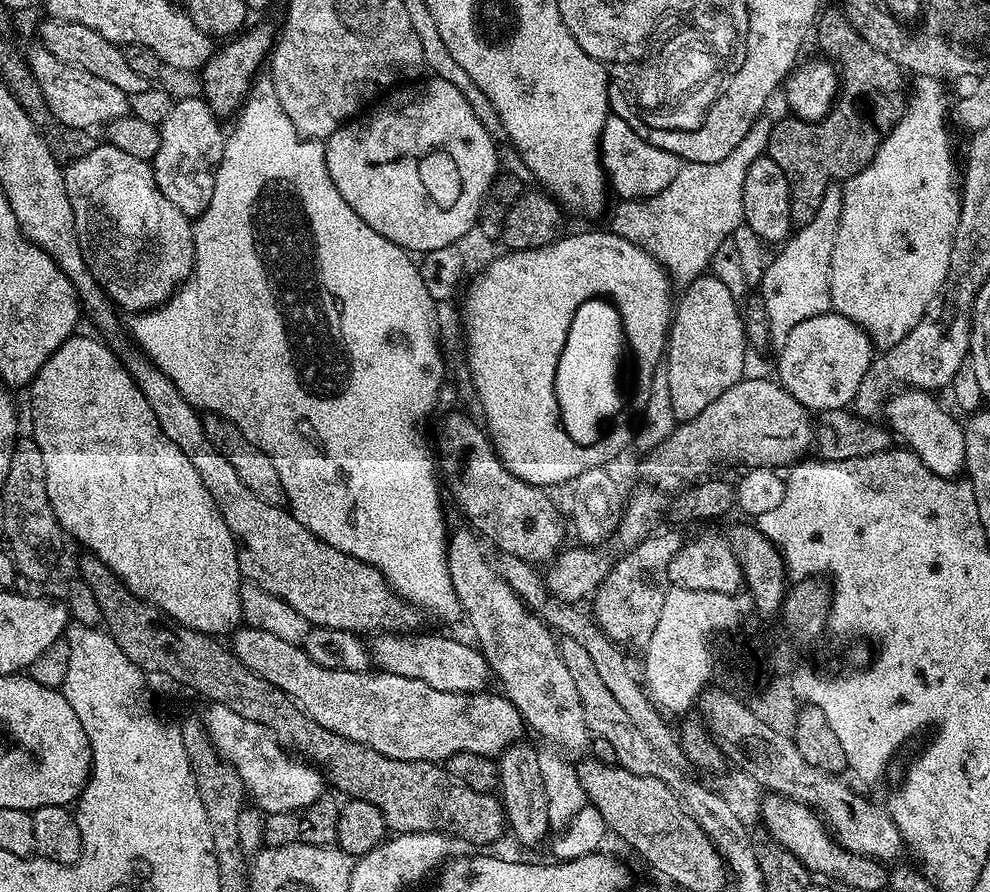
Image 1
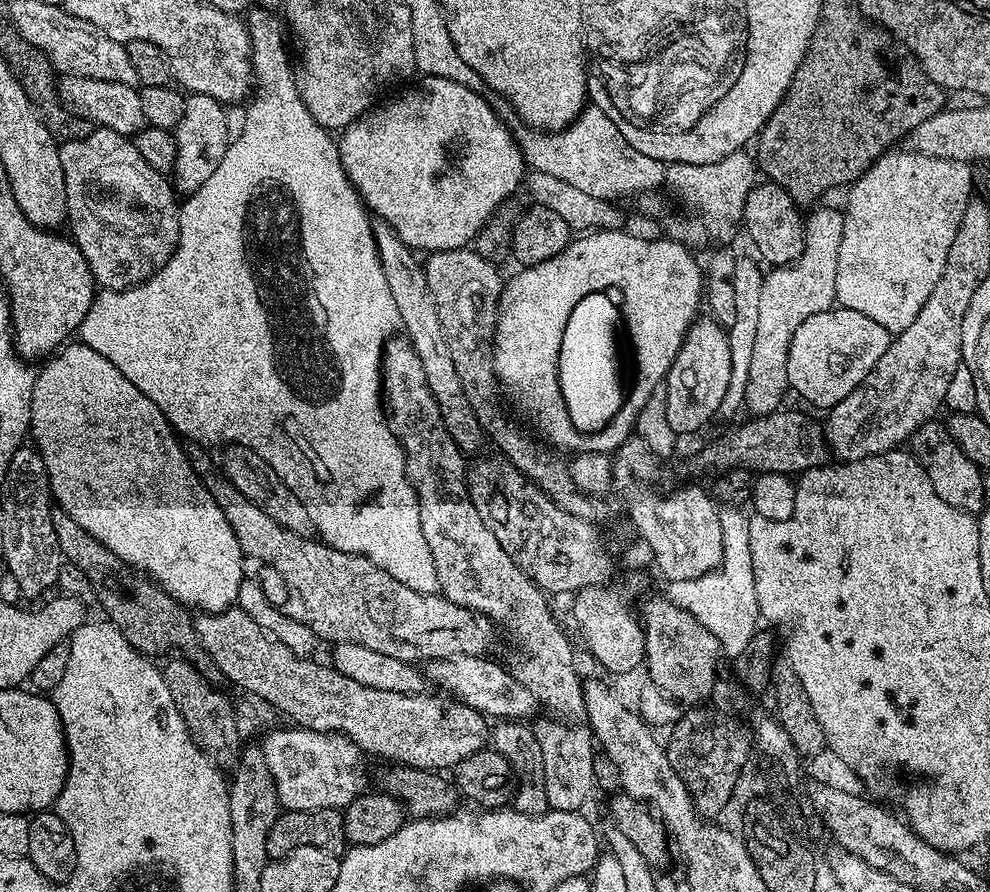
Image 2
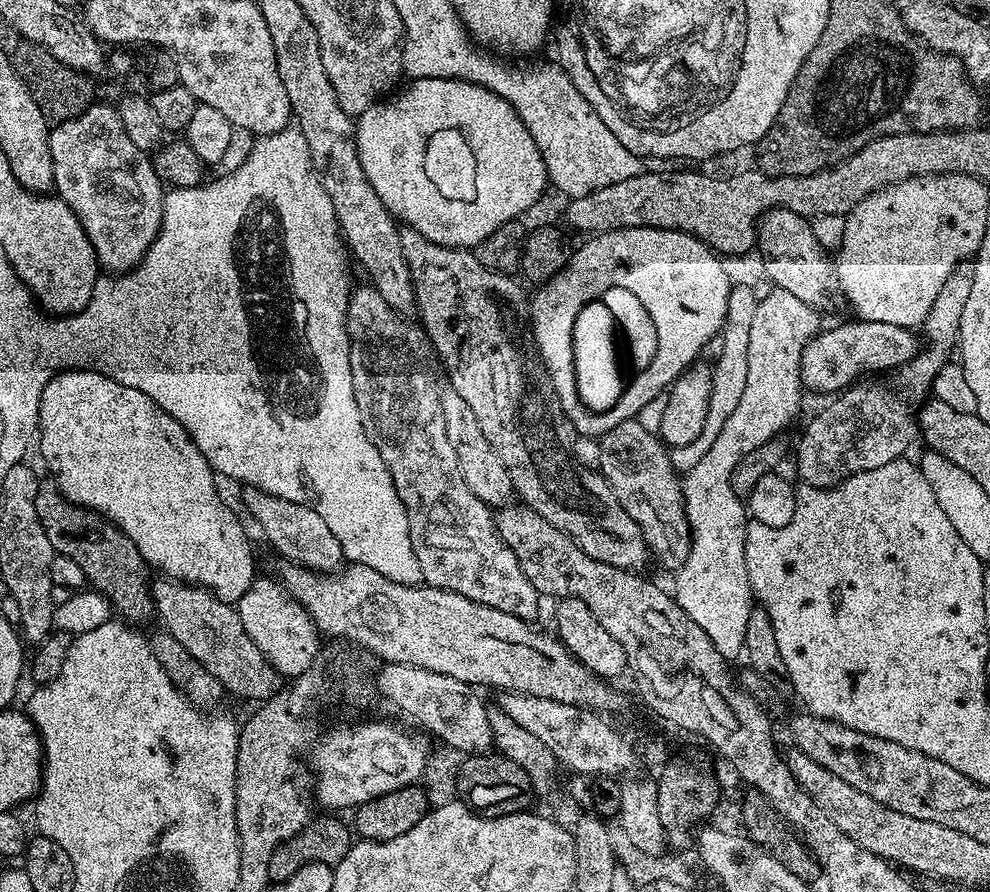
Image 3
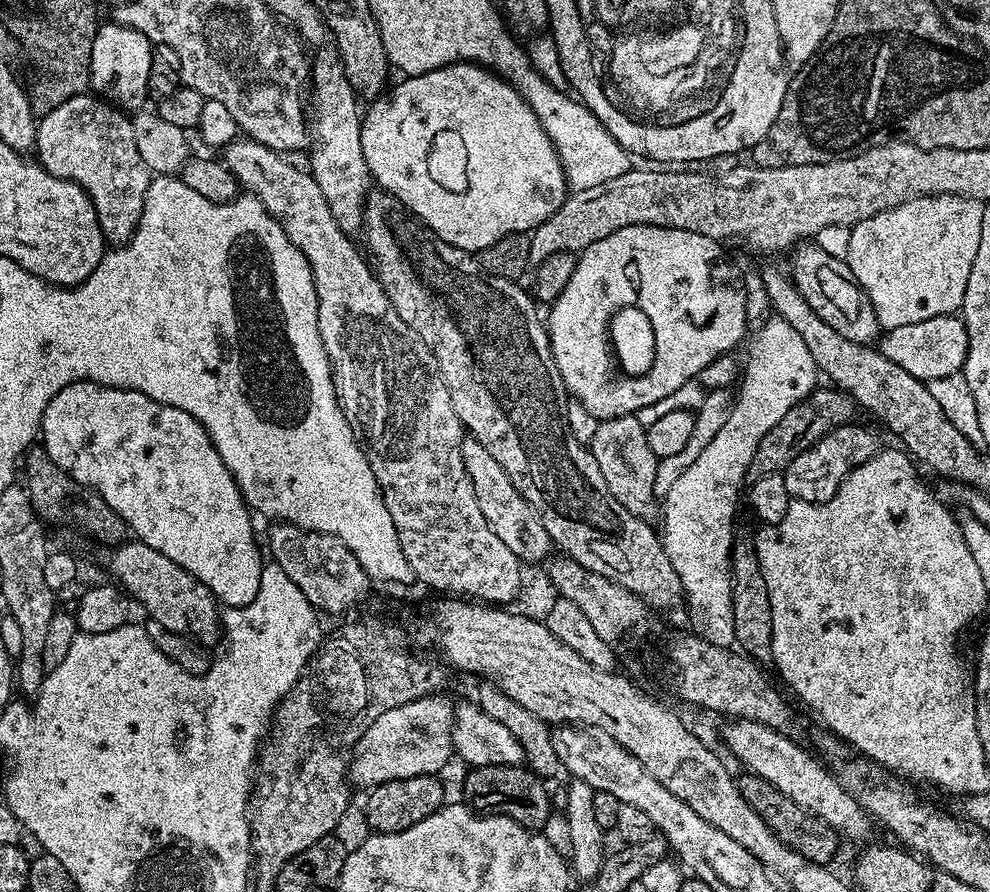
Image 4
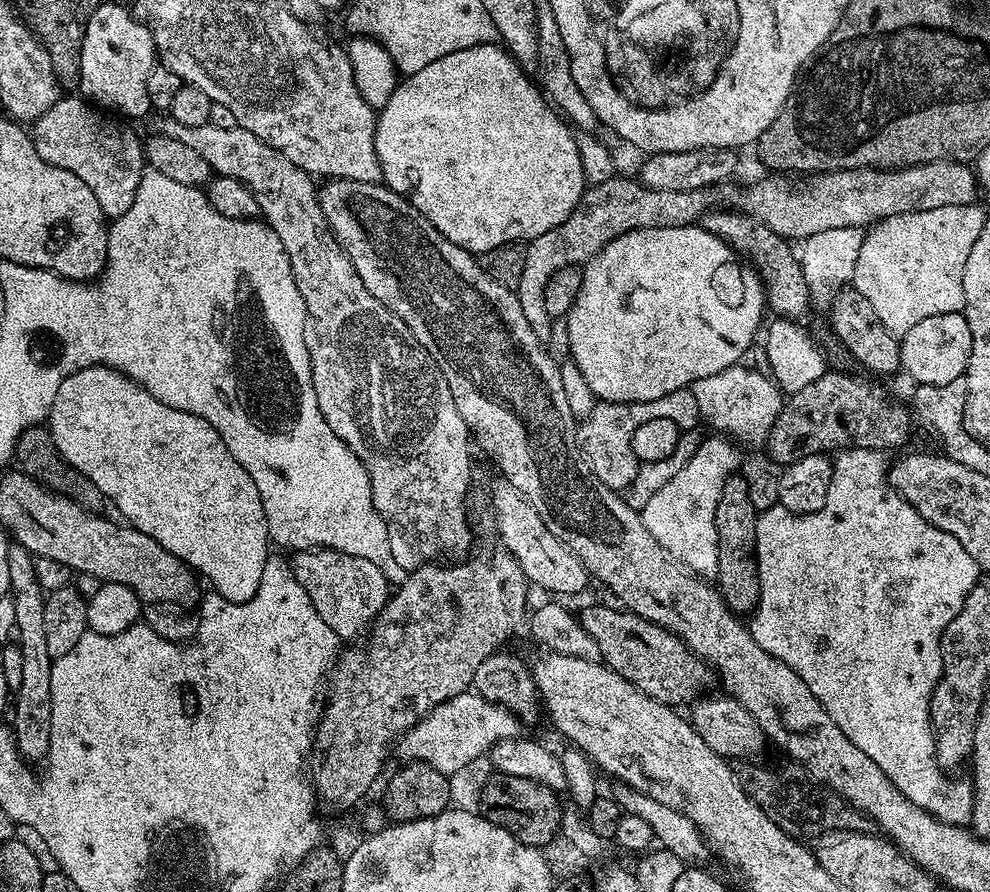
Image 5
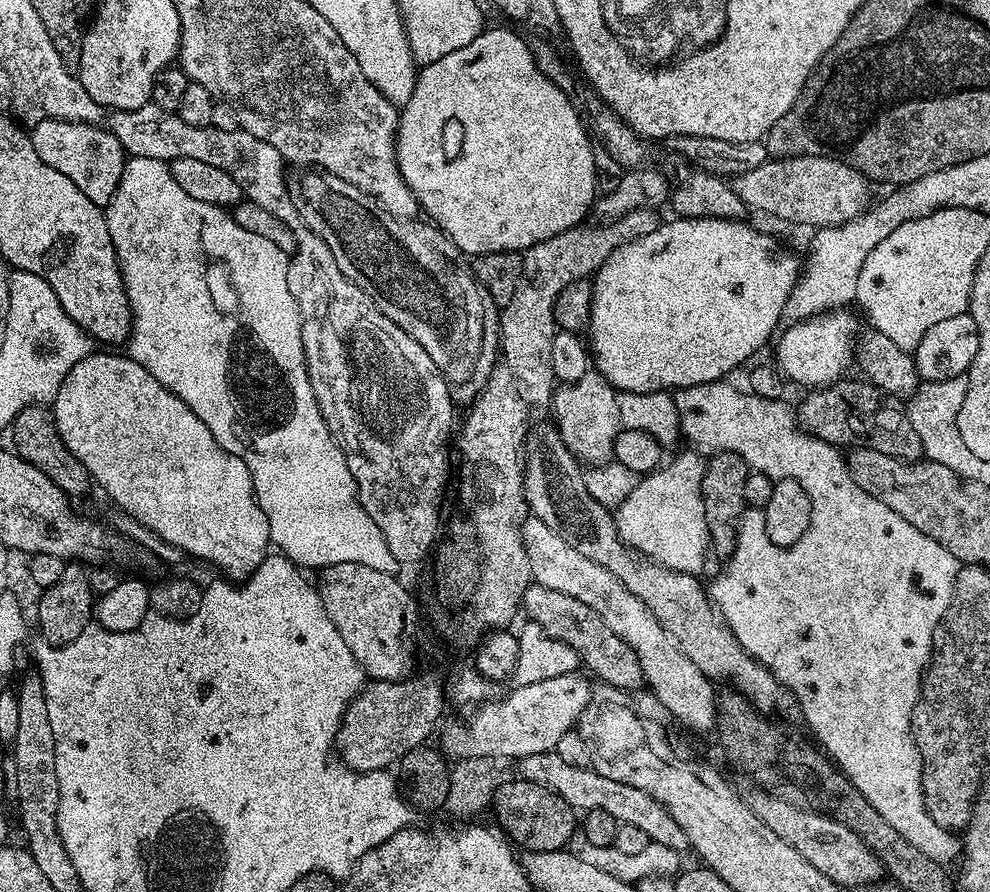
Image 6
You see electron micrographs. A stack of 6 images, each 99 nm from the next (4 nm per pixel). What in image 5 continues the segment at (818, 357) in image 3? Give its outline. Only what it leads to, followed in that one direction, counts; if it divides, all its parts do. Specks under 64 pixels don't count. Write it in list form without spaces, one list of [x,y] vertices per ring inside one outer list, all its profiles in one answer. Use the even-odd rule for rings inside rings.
[[[963,312],[938,314],[934,318],[925,318],[918,326],[910,326],[910,330],[900,340],[901,369],[916,384],[930,386],[946,386],[946,382],[954,382],[954,378],[965,375],[972,353],[970,338],[970,322],[966,322]]]

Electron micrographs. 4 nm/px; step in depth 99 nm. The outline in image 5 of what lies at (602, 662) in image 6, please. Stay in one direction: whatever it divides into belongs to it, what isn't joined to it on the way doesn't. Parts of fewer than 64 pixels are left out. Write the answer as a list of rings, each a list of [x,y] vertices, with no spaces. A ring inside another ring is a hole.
[[[592,604],[578,612],[581,626],[598,642],[600,660],[626,682],[642,690],[650,698],[669,706],[691,705],[705,690],[714,684],[714,673],[699,656],[687,648],[672,632],[642,618],[623,607],[607,608]]]

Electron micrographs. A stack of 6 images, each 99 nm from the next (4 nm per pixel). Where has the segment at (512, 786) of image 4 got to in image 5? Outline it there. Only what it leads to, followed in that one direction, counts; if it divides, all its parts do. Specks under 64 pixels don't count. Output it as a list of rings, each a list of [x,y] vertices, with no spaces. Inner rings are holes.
[[[493,771],[491,775],[480,788],[480,815],[494,822],[494,826],[514,834],[518,842],[531,848],[543,849],[544,844],[559,833],[561,797],[530,778],[514,778],[514,774],[502,774],[497,771]]]

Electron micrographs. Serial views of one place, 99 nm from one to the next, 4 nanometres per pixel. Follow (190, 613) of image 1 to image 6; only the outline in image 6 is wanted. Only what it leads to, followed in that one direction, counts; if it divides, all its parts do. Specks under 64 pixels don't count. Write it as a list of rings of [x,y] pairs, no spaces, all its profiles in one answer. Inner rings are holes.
[[[93,350],[60,381],[51,410],[66,450],[86,466],[89,476],[104,487],[105,494],[120,507],[117,509],[123,515],[134,518],[182,554],[189,552],[213,564],[232,579],[229,581],[243,582],[251,578],[269,555],[270,526],[256,501],[246,462],[226,451],[218,438],[210,434],[210,426],[182,398],[166,390],[150,370],[138,366],[127,354],[115,356],[112,352],[115,351]]]

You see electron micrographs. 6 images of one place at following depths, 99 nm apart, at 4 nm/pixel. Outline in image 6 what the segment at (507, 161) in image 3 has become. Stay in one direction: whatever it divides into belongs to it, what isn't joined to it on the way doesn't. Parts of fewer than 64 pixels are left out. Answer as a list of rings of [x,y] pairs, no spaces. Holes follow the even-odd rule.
[[[491,28],[480,32],[478,38],[462,46],[462,50],[453,50],[446,54],[446,58],[425,64],[417,71],[414,92],[410,94],[410,102],[399,109],[400,125],[396,128],[396,161],[406,186],[410,186],[417,205],[425,212],[423,215],[451,239],[452,245],[459,252],[469,258],[495,252],[523,253],[538,242],[546,242],[546,238],[554,238],[554,234],[562,234],[583,225],[592,203],[598,199],[594,140],[589,133],[588,137],[586,133],[580,132],[584,126],[586,128],[586,124],[582,116],[580,121],[580,116],[572,105],[572,96],[560,89],[538,68],[531,43],[527,44],[518,33],[511,32],[508,28]]]

